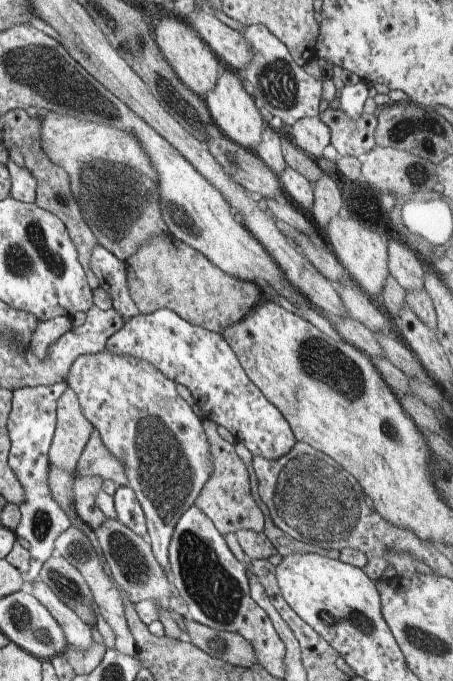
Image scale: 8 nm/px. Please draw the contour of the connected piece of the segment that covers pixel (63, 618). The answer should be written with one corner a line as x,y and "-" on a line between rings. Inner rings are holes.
40,578
28,588
30,591
58,620
68,644
76,646
78,650
88,650
95,643
92,638
91,627
80,620
64,602
44,584

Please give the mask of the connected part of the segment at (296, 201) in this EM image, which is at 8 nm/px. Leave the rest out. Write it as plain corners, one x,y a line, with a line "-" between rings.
290,166
284,168
284,172
279,178
284,186
288,201
296,209
308,215
313,206
313,185
300,172
296,172

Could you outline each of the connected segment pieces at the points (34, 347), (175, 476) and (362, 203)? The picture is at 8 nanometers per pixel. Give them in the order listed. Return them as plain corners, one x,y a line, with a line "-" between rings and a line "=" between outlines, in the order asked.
59,316
47,321
38,321
38,326
30,339
29,350
32,350
38,358
48,356
48,348
64,336
72,327
72,318
=
108,349
79,356
70,367
68,386
76,392
84,418
98,430
104,446
116,456
126,472
128,486
136,494
148,525
147,539
156,560
170,574
169,544
180,515
193,504
204,485
214,474
210,444
201,418
178,394
172,379
166,378
152,363
130,355
112,354
=
338,169
328,175
340,188
345,204
340,208
340,212
328,222
327,230
323,232
325,243
342,262
342,266
346,268
356,286
367,293
370,298
374,298
382,292
389,275
387,225
392,224
390,219
387,219
387,212
395,207
397,198
401,196
388,190
377,191
368,182
348,180

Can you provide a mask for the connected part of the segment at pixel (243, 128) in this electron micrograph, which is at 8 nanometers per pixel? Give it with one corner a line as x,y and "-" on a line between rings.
223,65
219,71
214,90
210,90
204,100
212,120
214,120
215,125
222,134
242,146
242,148
254,152
256,144
262,142
262,130
264,130
264,126
267,124
267,119
261,115
252,96
248,94
247,90
244,90
244,84
238,78
235,70

